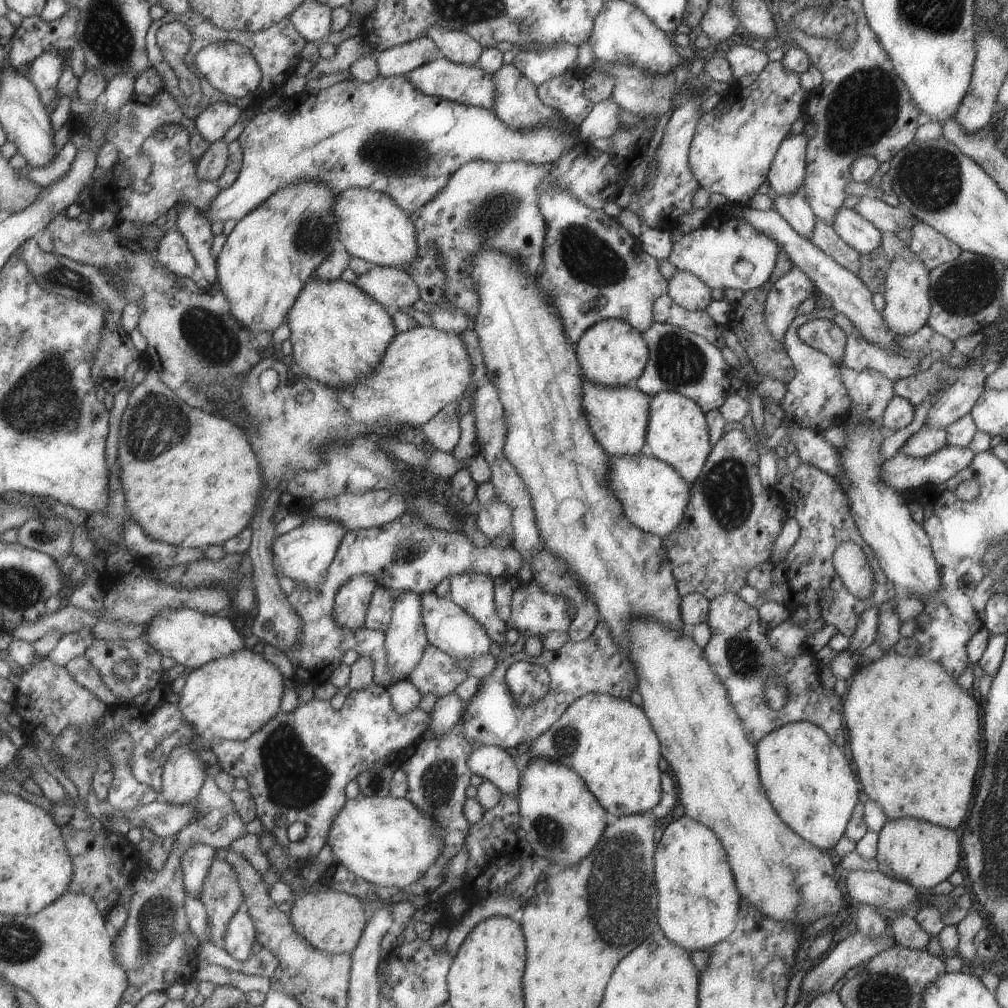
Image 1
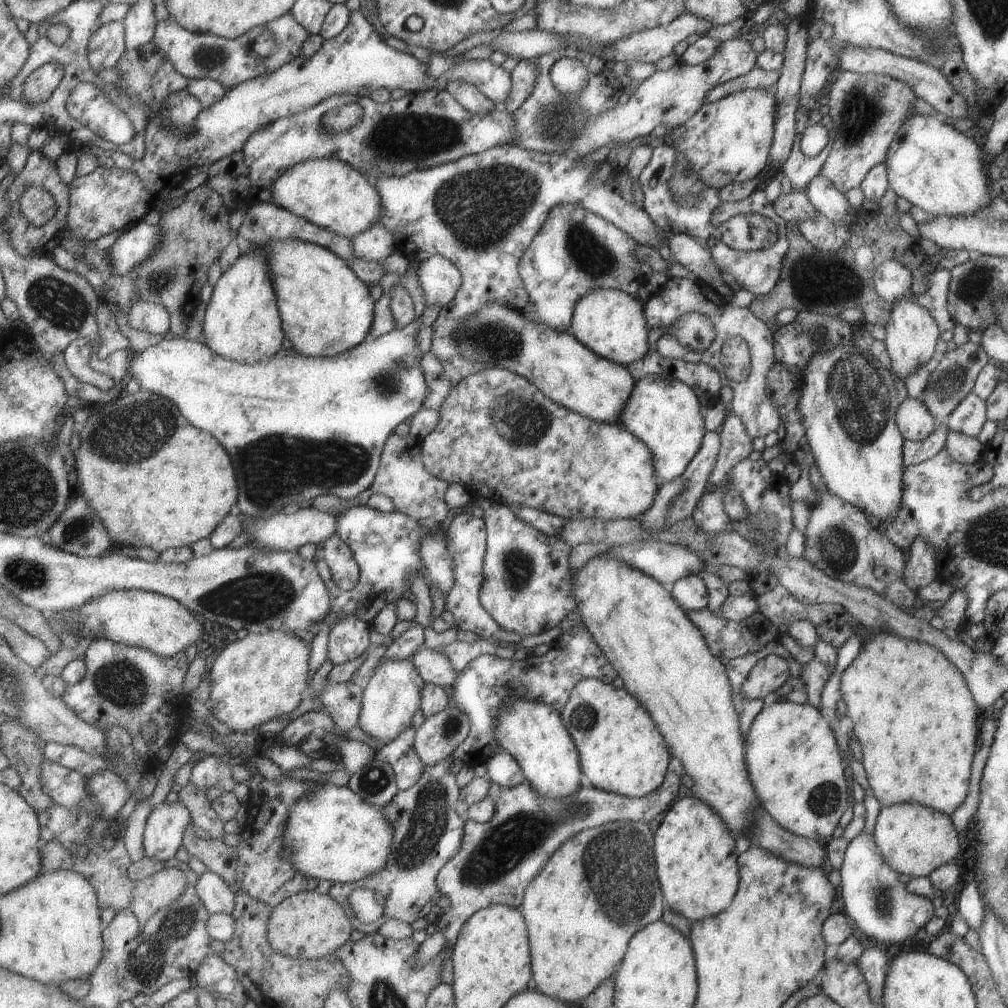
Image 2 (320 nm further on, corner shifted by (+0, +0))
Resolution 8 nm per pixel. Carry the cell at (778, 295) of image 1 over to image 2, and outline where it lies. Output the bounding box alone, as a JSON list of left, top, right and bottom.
[798,211,849,252]

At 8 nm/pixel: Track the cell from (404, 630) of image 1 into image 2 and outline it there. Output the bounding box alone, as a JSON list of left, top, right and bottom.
[358,659,424,743]

